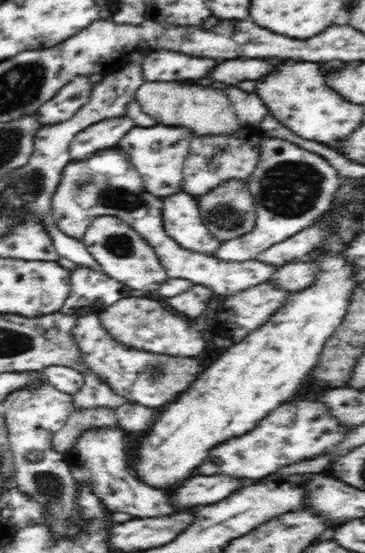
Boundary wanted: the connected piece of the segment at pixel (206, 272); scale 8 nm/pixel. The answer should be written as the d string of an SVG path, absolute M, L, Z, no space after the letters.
M112 148L101 150L86 160L70 160L56 186L51 198L52 217L58 229L64 234L82 241L93 218L112 215L129 224L157 254L168 279L184 279L193 284L201 284L213 290L215 295L232 296L240 290L267 282L280 267L266 265L254 258L245 262L226 262L213 255L202 255L182 248L170 238L163 225L163 204L160 198L146 192L145 182L129 157L120 150Z

